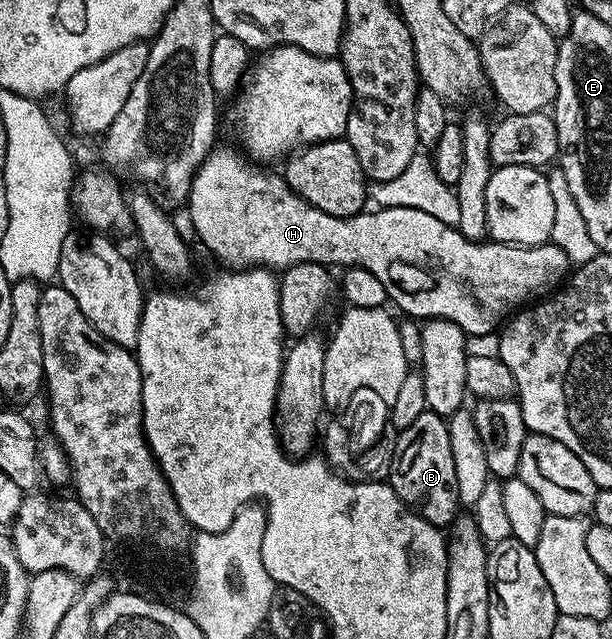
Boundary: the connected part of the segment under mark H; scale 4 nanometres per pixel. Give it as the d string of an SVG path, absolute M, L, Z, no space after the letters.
M220 146L211 149L209 156L203 160L198 171L194 173L190 197L188 199L188 216L194 225L194 238L197 241L202 241L206 245L207 252L212 257L219 258L223 262L221 264L223 267L269 268L271 271L281 272L287 270L290 266L304 264L305 262L315 262L327 268L335 268L334 266L338 266L337 268L358 266L361 270L372 272L372 276L376 276L376 280L380 280L380 284L384 284L387 299L391 303L395 302L403 310L403 315L409 316L414 320L443 318L449 322L454 322L468 336L490 333L493 335L519 308L525 307L527 304L537 303L539 300L553 294L555 290L559 289L567 281L568 275L571 273L572 263L568 256L552 241L545 242L539 246L512 246L508 242L495 242L493 240L473 242L465 238L456 226L444 224L444 220L436 220L434 216L428 216L428 212L420 212L420 208L388 208L387 206L383 206L381 208L371 209L369 212L357 214L351 218L328 216L328 212L320 212L320 208L308 204L308 200L300 197L288 185L285 177L281 173L265 174L262 171L265 169L247 158L245 153L239 152L237 149L234 151L230 146Z

